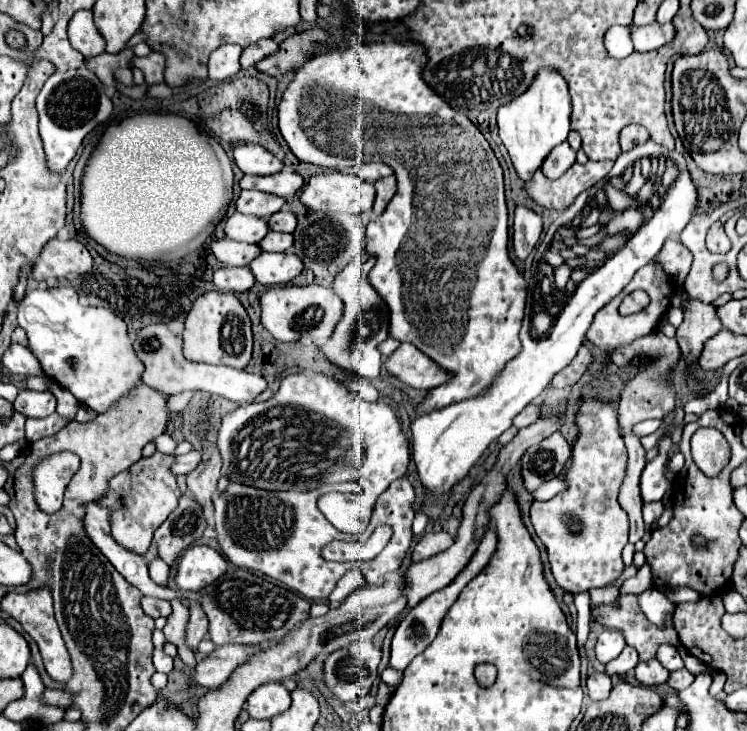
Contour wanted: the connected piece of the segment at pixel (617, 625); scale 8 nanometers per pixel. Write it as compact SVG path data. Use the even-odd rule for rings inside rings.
M632 593L620 595L618 603L594 605L594 609L592 609L592 619L594 619L594 623L598 623L598 625L602 625L602 627L606 627L606 629L616 629L616 631L620 631L620 633L624 635L626 643L632 645L632 647L638 651L640 661L648 661L648 659L656 657L656 651L658 651L660 645L672 645L672 647L680 647L680 645L682 645L678 633L674 631L672 615L666 617L664 627L658 627L658 625L650 623L650 621L646 619L646 615L642 613L640 605L638 605L638 595L632 595Z

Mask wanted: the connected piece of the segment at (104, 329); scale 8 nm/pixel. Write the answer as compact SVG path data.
M72 287L66 289L32 289L18 303L18 327L26 331L28 349L42 365L42 371L66 387L80 405L96 413L108 411L112 401L118 401L122 393L128 393L140 379L142 365L132 349L132 341L126 333L126 323L104 307L84 307L78 303L78 293Z

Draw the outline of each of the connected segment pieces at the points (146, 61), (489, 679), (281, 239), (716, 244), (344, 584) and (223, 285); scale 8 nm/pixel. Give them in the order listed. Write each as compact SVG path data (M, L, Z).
M152 51L146 57L134 57L130 65L144 73L144 79L146 79L148 85L164 83L164 65L166 65L166 61L164 61L162 53Z
M482 663L474 669L474 675L476 675L476 681L482 685L482 687L490 687L496 679L496 667L490 665L490 663Z
M270 231L268 237L264 237L264 241L260 241L258 245L262 247L262 251L290 251L292 243L294 243L294 237L290 233Z
M722 217L720 221L716 221L710 231L708 231L708 237L706 237L706 245L712 253L728 253L730 251L730 239L728 235L724 233L724 223L726 223L728 217Z
M350 569L334 587L334 591L330 593L330 599L342 599L344 595L352 593L354 589L364 585L364 575L358 569Z
M222 267L214 273L214 285L222 291L242 293L256 283L250 267Z

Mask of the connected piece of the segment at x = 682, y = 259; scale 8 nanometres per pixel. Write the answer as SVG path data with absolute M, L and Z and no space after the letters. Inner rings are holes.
M666 241L662 251L658 253L656 261L660 261L664 265L664 271L680 285L688 271L690 271L690 265L692 265L692 253L680 243L680 241Z

